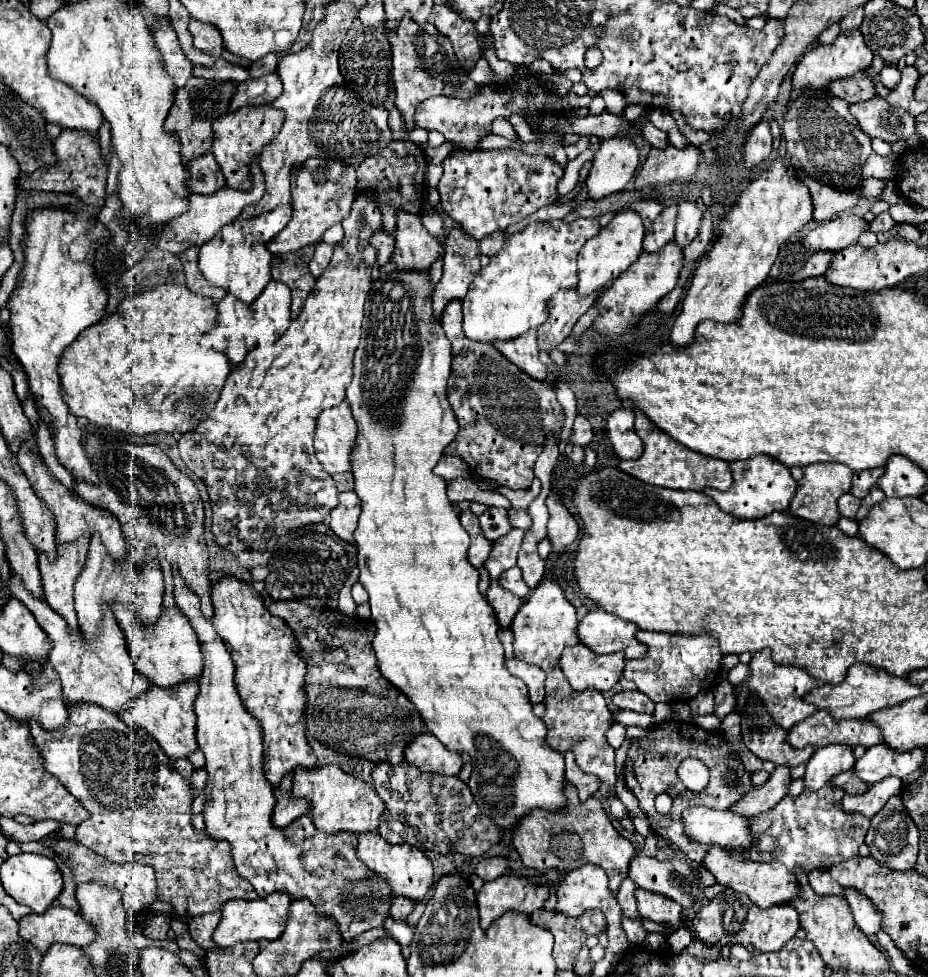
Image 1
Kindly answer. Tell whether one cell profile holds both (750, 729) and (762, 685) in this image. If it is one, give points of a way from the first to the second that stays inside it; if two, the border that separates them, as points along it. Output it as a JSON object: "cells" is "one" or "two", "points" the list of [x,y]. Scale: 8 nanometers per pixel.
{"cells":"two","points":[[740,710],[744,708],[748,696],[755,692],[758,698],[762,700],[762,704],[765,704],[770,716],[773,716],[777,725],[780,726]]}

